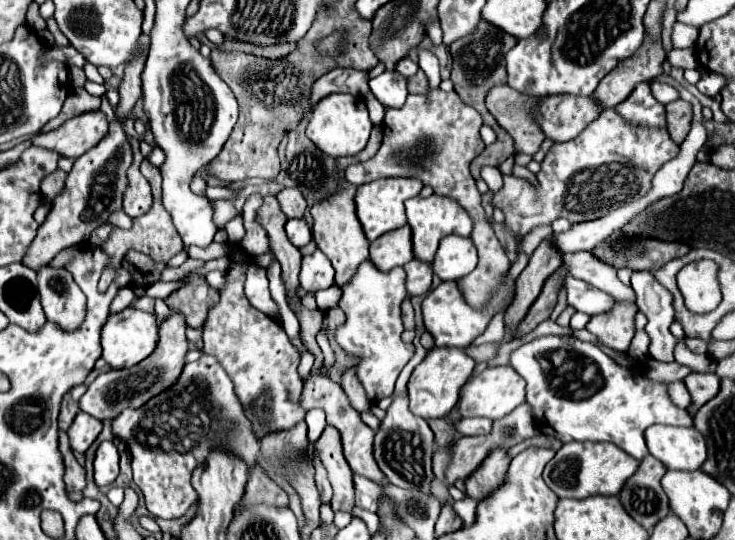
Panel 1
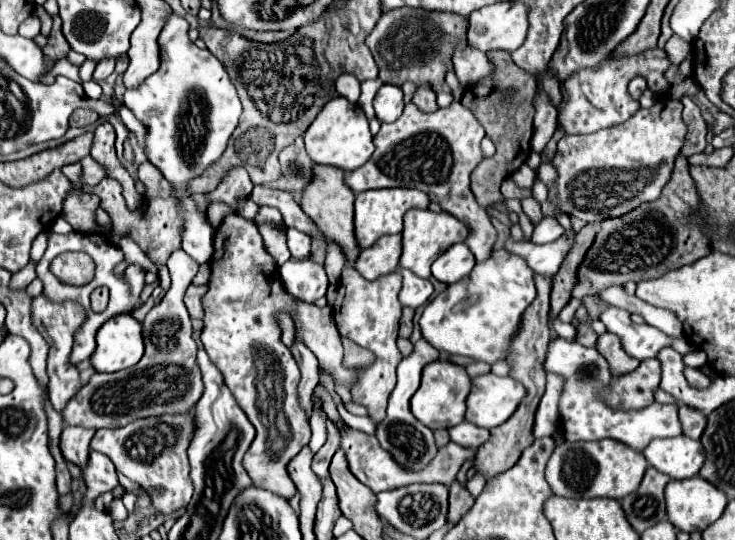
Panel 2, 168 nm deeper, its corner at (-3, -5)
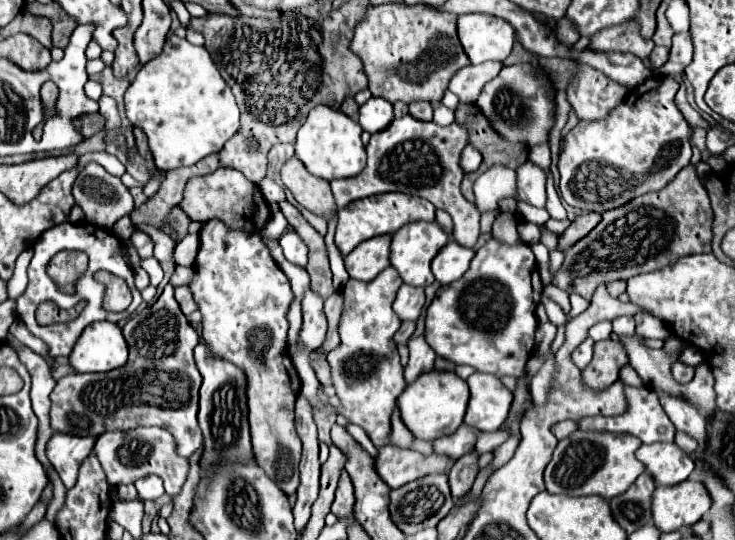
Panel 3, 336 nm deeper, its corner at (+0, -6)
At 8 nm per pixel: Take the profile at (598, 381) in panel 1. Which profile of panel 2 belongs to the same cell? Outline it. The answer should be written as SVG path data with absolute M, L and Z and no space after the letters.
M553 339L547 349L545 371L553 371L565 377L565 389L561 395L559 411L565 427L567 441L597 441L597 439L617 439L633 449L643 451L649 441L657 437L677 437L681 435L681 423L677 417L677 405L653 403L641 411L613 411L595 397L595 391L609 385L611 371L599 351L593 347L583 347L577 341Z

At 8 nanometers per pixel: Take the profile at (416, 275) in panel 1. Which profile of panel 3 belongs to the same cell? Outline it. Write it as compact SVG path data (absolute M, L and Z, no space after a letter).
M402 284L394 302L394 312L400 316L400 320L418 320L424 300L424 288Z

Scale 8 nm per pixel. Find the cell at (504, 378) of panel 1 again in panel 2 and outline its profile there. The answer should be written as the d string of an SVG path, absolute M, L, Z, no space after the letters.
M493 373L479 375L471 381L465 419L477 427L493 429L515 413L523 397L525 387L511 377L497 377Z

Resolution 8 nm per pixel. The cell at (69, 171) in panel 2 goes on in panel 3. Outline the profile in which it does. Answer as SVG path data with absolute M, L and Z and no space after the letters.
M88 162L86 168L82 168L78 172L76 182L74 182L74 188L72 188L72 194L76 198L76 204L84 210L86 220L90 224L96 224L96 226L104 228L104 230L110 230L116 220L120 220L122 216L126 216L126 214L130 214L134 210L134 200L130 196L128 188L120 182L120 178L108 174L96 162Z

